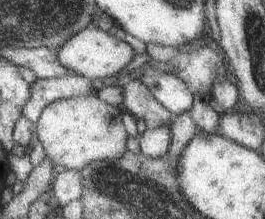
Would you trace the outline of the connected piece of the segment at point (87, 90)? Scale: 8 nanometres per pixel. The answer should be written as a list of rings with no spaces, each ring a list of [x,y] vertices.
[[[63,75],[50,79],[38,78],[34,83],[30,84],[30,97],[23,105],[21,115],[27,117],[32,122],[35,122],[36,120],[39,120],[43,109],[53,101],[73,97],[95,97],[97,96],[97,92],[98,90],[93,87],[93,82],[91,79],[81,75]]]

